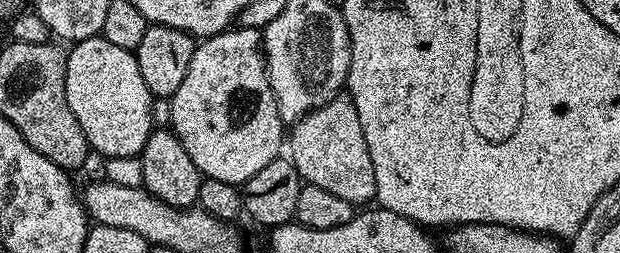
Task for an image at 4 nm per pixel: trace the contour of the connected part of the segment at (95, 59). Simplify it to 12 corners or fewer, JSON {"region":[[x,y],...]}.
{"region":[[101,35],[65,57],[90,149],[140,157],[155,98],[134,53]]}

